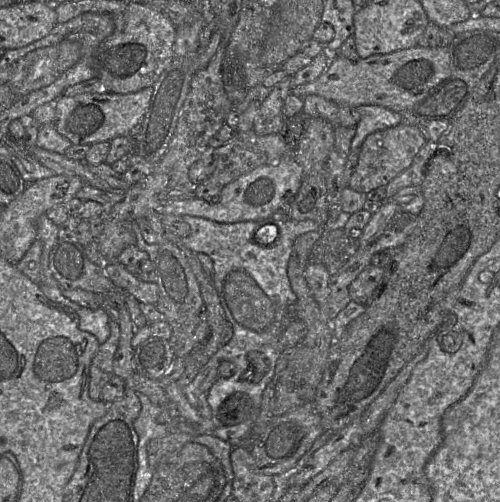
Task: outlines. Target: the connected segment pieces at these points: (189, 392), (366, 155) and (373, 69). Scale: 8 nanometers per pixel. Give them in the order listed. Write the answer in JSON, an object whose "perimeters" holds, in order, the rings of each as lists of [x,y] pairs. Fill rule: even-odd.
{"perimeters":[[[[182,216],[190,226],[190,234],[181,238],[181,244],[195,254],[203,253],[213,261],[212,279],[226,320],[233,327],[230,341],[221,345],[210,360],[201,367],[193,381],[184,388],[189,403],[206,419],[216,421],[216,412],[221,404],[235,393],[246,393],[252,400],[251,416],[246,421],[226,426],[217,425],[213,434],[229,442],[232,447],[251,447],[252,425],[255,422],[262,401],[262,395],[272,380],[276,363],[285,348],[282,345],[282,335],[291,319],[289,313],[296,304],[288,278],[288,263],[296,239],[308,232],[322,230],[313,220],[276,221],[261,223],[260,221],[244,221],[236,223],[219,223],[196,216]],[[265,224],[276,224],[280,237],[270,246],[263,246],[256,242],[257,230]],[[249,352],[262,353],[263,359],[258,359],[258,365],[246,364]],[[221,361],[230,361],[235,366],[235,373],[229,378],[220,377],[208,393],[201,390],[201,384],[209,371],[219,365]]],[[[399,124],[368,135],[361,145],[358,163],[348,187],[359,193],[368,193],[380,186],[386,186],[411,165],[425,142],[426,139],[415,125]]],[[[415,46],[389,54],[377,54],[368,58],[350,61],[340,55],[333,57],[326,70],[313,82],[306,83],[293,89],[292,94],[304,98],[315,94],[336,104],[358,107],[360,105],[379,105],[395,112],[404,111],[415,103],[429,96],[438,85],[449,77],[450,48]]]]}

